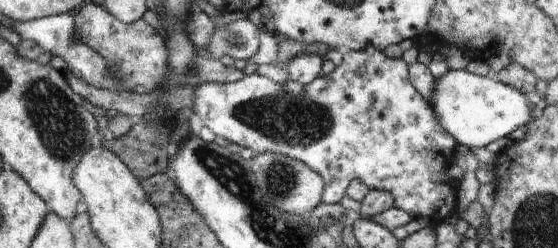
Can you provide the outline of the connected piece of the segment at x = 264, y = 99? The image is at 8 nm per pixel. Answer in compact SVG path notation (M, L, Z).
M371 46L360 51L352 51L351 49L343 51L343 61L338 64L338 67L324 77L317 77L308 85L289 80L285 81L285 84L279 84L257 73L245 75L232 83L205 83L197 90L195 116L199 117L204 122L204 126L209 127L215 133L215 136L223 136L228 142L237 143L243 148L251 148L255 154L275 153L285 155L304 162L309 168L316 170L321 175L321 178L324 178L323 203L339 203L339 200L345 194L345 188L348 188L347 182L349 180L360 180L370 190L377 189L388 192L393 197L393 207L404 210L412 217L425 216L425 218L429 218L435 212L439 212L439 208L445 212L445 206L449 202L455 202L455 188L458 188L458 184L455 184L455 181L447 176L447 160L445 160L447 152L451 152L451 156L453 156L455 140L447 131L443 134L443 127L435 110L433 110L433 106L413 86L411 78L407 78L407 64L405 64L405 61L402 58L392 59L383 51L378 51Z

